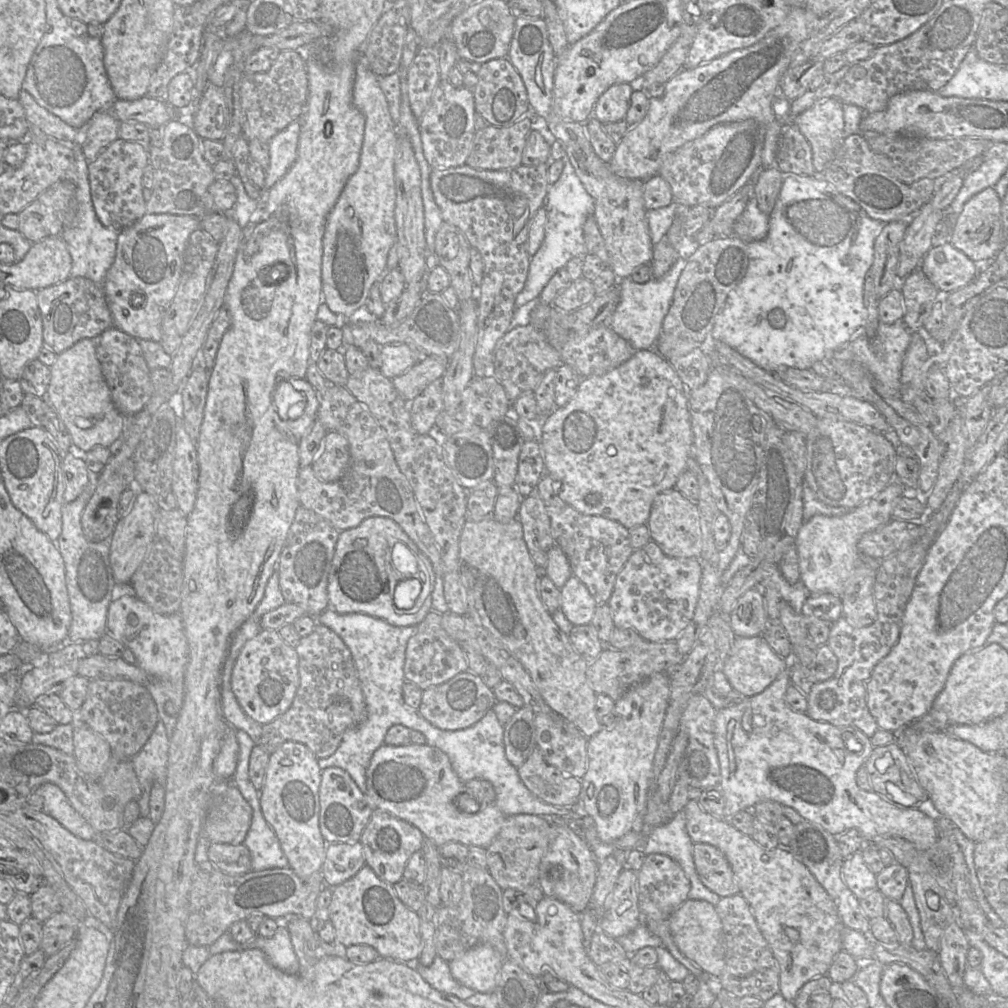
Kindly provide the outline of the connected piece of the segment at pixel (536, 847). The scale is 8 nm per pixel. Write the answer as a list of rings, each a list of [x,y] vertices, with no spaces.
[[[519,814],[506,817],[499,833],[486,848],[487,870],[501,887],[525,889],[538,883],[539,865],[553,841],[553,824],[542,816]]]

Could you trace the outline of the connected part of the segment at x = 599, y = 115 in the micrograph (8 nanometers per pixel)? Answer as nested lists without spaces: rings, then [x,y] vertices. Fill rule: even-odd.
[[[618,83],[610,86],[597,100],[593,116],[601,123],[624,120],[633,92],[634,89],[630,83]]]

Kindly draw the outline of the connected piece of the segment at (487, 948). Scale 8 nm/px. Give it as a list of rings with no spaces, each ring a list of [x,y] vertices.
[[[478,944],[448,962],[452,977],[478,993],[493,993],[504,960],[490,944]]]

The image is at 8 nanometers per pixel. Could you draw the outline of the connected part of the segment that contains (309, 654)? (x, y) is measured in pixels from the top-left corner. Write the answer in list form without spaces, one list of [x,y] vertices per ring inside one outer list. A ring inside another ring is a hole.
[[[316,624],[313,631],[301,637],[295,647],[298,655],[299,687],[289,709],[270,723],[262,725],[262,734],[257,745],[273,753],[286,741],[295,741],[307,746],[314,755],[328,758],[339,747],[346,730],[362,723],[367,717],[366,703],[352,654],[343,640],[330,628]]]

